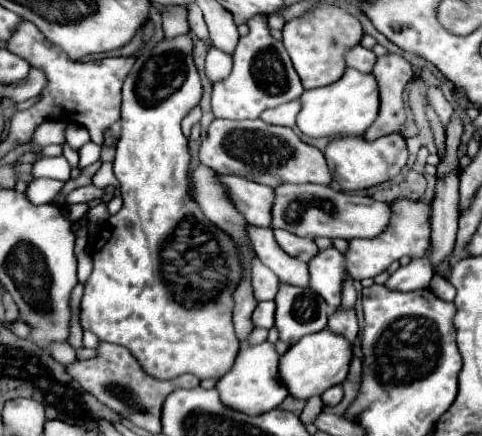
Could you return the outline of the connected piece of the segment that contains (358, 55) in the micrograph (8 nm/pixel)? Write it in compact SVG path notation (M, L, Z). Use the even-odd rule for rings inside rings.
M353 46L351 50L345 52L345 62L347 66L359 70L359 72L371 72L375 64L375 54L371 50L365 50L361 46Z

